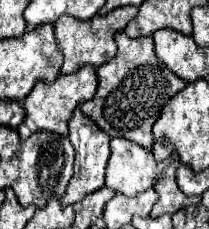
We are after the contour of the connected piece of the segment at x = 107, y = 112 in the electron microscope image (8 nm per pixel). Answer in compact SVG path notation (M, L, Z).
M118 32L114 36L118 44L116 56L100 66L98 72L98 90L92 100L80 102L80 110L90 116L106 134L132 140L144 148L150 148L154 144L152 138L152 126L158 120L162 108L168 104L168 100L178 94L186 82L180 80L164 62L158 60L154 54L154 40L152 36L144 38L128 38L124 32Z

